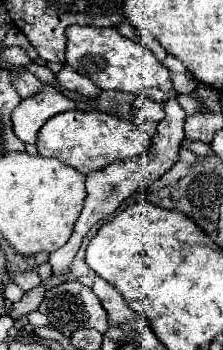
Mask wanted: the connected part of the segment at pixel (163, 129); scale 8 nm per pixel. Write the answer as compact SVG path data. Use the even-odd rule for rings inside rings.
M174 90L166 92L164 112L166 112L166 116L164 116L164 120L158 122L158 132L152 138L148 154L140 154L140 156L130 158L130 160L118 160L118 162L114 162L114 164L106 166L106 168L100 168L100 170L94 170L94 172L86 174L86 192L88 192L88 196L86 196L86 202L84 202L84 210L82 210L80 218L74 224L74 234L68 240L68 244L62 250L56 250L56 252L50 254L52 276L64 276L66 274L68 282L74 280L74 276L70 274L70 264L72 264L72 260L74 260L80 244L82 244L82 238L88 234L88 230L96 222L100 222L102 218L112 214L120 206L120 202L124 198L134 194L138 188L158 180L164 172L168 172L176 164L180 142L184 140L184 120L186 120L186 112L178 102L178 92L174 92Z

